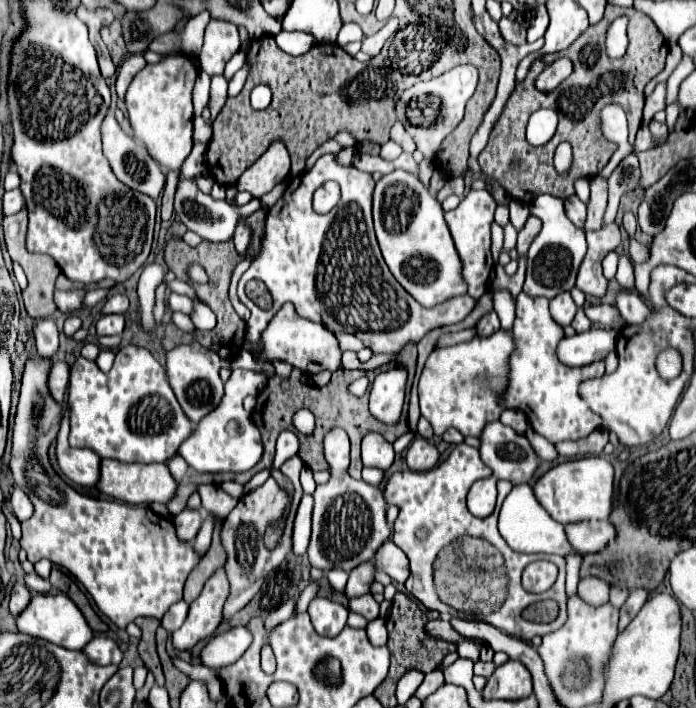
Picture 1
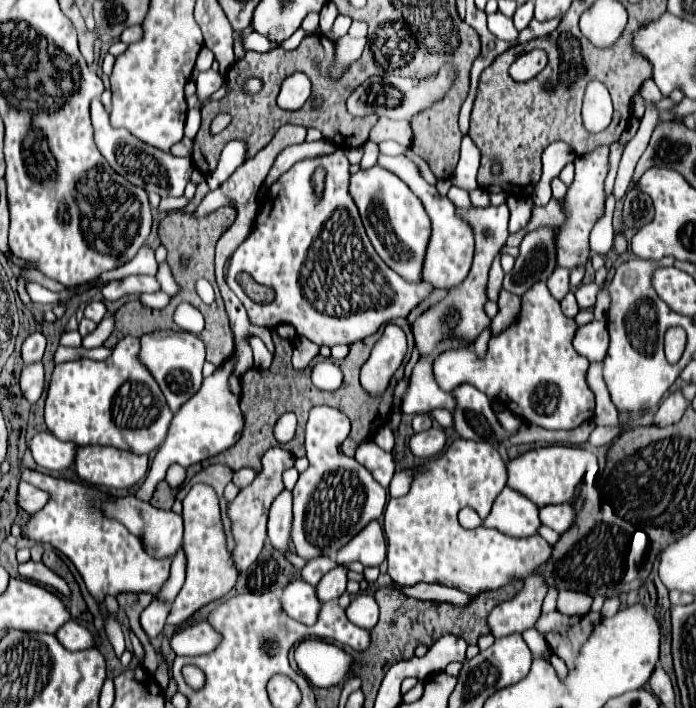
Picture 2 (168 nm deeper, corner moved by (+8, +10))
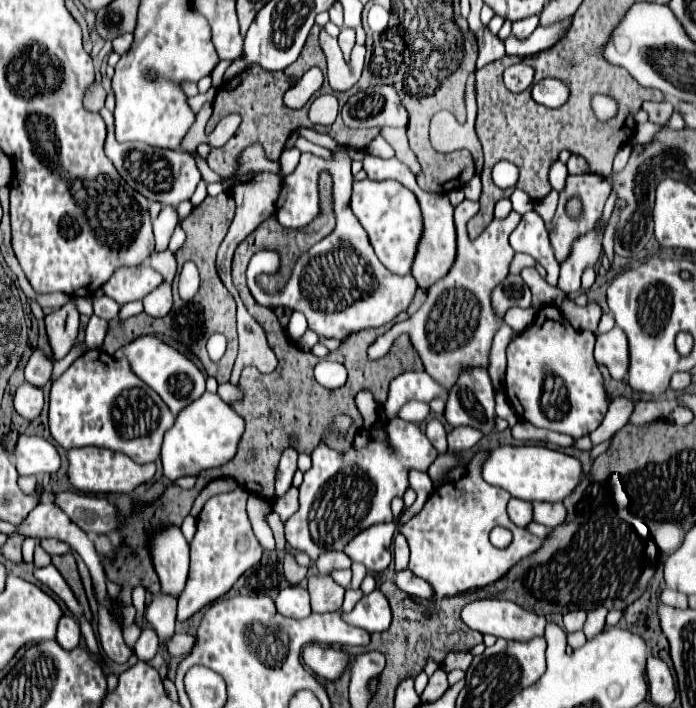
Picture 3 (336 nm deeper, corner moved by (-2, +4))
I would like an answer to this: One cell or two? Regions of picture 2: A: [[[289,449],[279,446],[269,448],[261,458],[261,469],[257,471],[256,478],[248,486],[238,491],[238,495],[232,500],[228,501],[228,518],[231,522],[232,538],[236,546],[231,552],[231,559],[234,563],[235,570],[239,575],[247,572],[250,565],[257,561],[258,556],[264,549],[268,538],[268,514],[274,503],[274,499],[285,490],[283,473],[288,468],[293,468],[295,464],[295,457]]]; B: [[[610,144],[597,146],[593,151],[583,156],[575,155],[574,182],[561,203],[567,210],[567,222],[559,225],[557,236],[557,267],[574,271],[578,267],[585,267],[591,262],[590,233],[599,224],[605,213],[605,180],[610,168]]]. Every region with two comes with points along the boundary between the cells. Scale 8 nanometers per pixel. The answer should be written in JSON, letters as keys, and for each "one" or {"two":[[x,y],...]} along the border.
{"A":"one","B":"one"}

